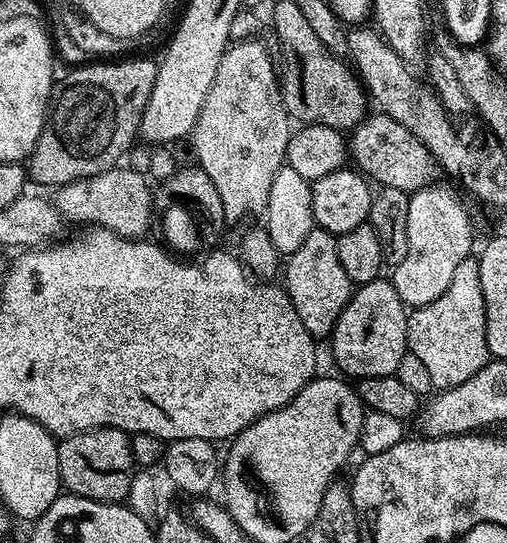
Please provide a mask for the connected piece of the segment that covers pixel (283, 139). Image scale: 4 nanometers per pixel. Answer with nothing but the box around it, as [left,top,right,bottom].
[189,40,293,224]

